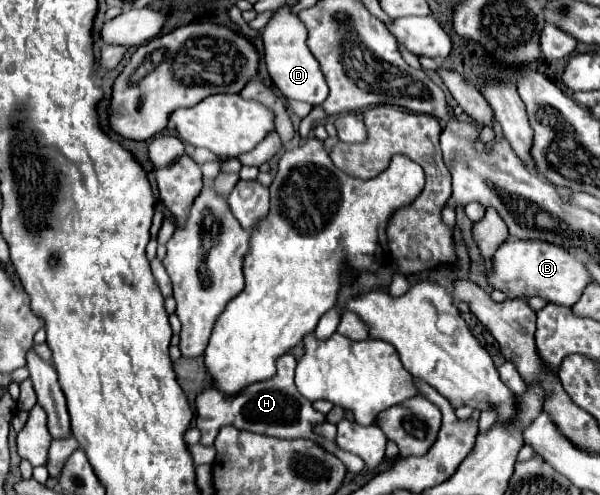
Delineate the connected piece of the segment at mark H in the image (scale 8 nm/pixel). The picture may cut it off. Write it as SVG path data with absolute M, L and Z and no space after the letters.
M285 353L281 357L277 357L277 373L267 379L267 381L259 381L253 383L249 387L245 387L243 391L235 393L235 395L223 395L223 391L219 391L215 385L205 387L197 397L195 397L195 425L201 431L201 445L213 445L217 433L221 427L225 425L233 425L237 429L245 429L245 431L253 431L253 433L261 433L261 435L269 435L269 437L279 437L279 439L295 439L295 437L309 437L317 443L321 443L327 451L331 451L333 455L337 455L345 467L349 469L349 473L357 475L361 473L361 469L365 467L363 459L345 451L339 451L333 441L321 439L319 435L313 433L313 427L317 423L325 421L325 415L317 413L311 407L311 401L305 399L295 383L293 383L293 375L295 375L295 357L291 353Z

